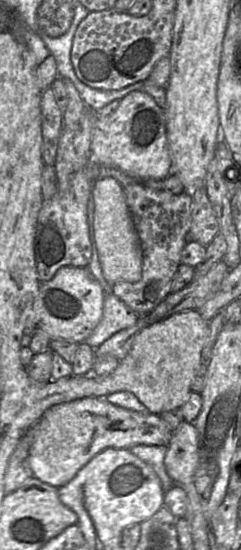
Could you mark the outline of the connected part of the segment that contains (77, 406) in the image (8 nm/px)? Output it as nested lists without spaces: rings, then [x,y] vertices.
[[[84,397],[53,405],[26,433],[30,437],[29,465],[33,476],[56,487],[71,481],[95,455],[107,448],[135,445],[167,446],[173,430],[159,415],[131,411],[105,398]]]

